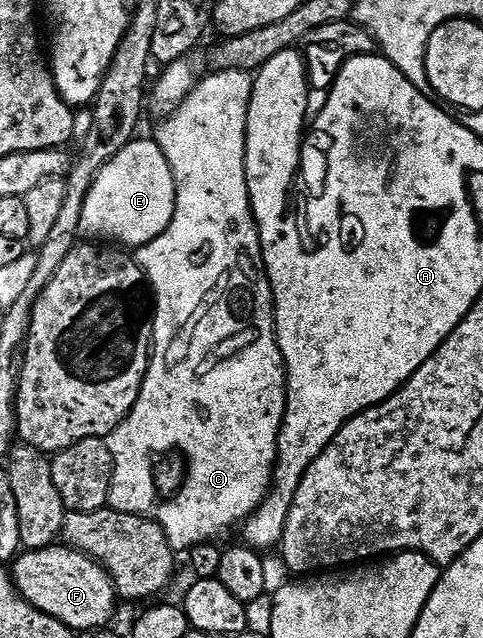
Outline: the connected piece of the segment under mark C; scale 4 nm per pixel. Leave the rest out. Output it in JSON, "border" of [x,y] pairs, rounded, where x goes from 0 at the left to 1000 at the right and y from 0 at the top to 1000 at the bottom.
{"border":[[[501,110],[441,111],[439,119],[408,124],[406,133],[377,161],[342,180],[331,202],[319,208],[335,241],[344,241],[344,254],[352,254],[352,266],[364,287],[364,328],[358,345],[333,370],[319,373],[306,384],[292,387],[286,412],[302,434],[304,450],[319,466],[319,494],[315,497],[315,530],[306,578],[290,607],[282,629],[265,652],[242,668],[232,682],[222,685],[224,710],[232,719],[232,754],[224,770],[222,795],[244,803],[267,803],[271,796],[311,796],[315,793],[315,759],[311,740],[298,737],[298,718],[381,718],[381,768],[377,774],[344,790],[327,812],[325,824],[340,832],[348,853],[366,867],[381,868],[406,853],[445,848],[445,840],[462,837],[470,828],[503,823],[505,817],[536,796],[547,779],[563,763],[563,737],[571,730],[571,688],[580,679],[580,663],[588,658],[588,622],[592,619],[592,591],[588,588],[588,563],[580,558],[580,544],[571,539],[571,494],[563,489],[563,450],[555,429],[547,425],[547,400],[538,390],[538,364],[522,343],[522,318],[509,285],[509,204],[513,202],[513,168],[522,158],[526,119]]]}

